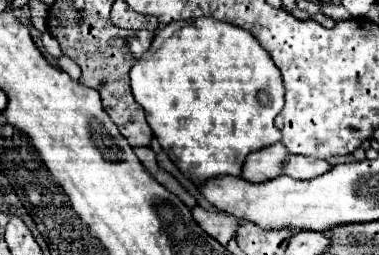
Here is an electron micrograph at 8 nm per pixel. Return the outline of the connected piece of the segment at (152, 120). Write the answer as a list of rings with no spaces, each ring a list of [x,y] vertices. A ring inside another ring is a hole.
[[[200,17],[200,19],[192,19],[192,21],[178,21],[178,23],[170,23],[166,27],[162,27],[154,41],[152,47],[148,49],[148,53],[142,55],[142,59],[132,67],[132,93],[136,97],[136,101],[142,105],[144,113],[146,113],[146,121],[154,131],[154,137],[158,139],[158,143],[162,145],[162,149],[170,155],[170,159],[174,161],[174,165],[182,171],[182,175],[186,175],[190,181],[194,181],[196,185],[202,185],[208,179],[214,177],[222,177],[222,175],[240,175],[242,173],[242,165],[248,153],[264,149],[268,145],[274,145],[282,139],[282,131],[274,127],[274,117],[282,111],[284,107],[284,87],[282,87],[282,77],[280,71],[276,69],[274,61],[270,59],[270,55],[260,47],[260,43],[252,37],[252,33],[236,27],[236,25],[228,25],[226,21],[218,21],[212,17]],[[260,95],[266,95],[268,101],[260,101]]]

